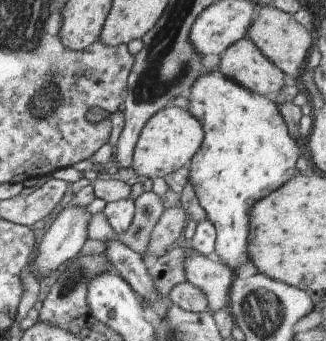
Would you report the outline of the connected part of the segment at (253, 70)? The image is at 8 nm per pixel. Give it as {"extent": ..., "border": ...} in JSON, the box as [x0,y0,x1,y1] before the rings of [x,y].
{"extent":[218,37,289,96],"border":[[[244,37],[220,54],[218,68],[224,76],[260,96],[274,96],[289,83],[288,77]]]}

